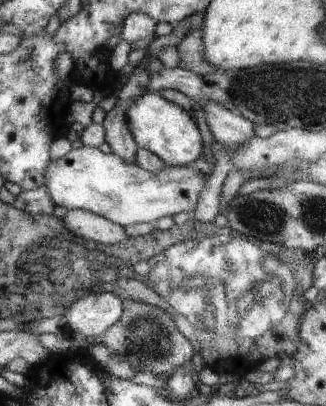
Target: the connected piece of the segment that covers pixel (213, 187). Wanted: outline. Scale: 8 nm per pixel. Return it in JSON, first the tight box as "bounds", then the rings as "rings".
{"bounds":[191,140,234,224],"rings":[[[216,140],[212,142],[212,154],[216,159],[216,168],[213,173],[207,176],[207,182],[198,194],[197,208],[191,215],[192,220],[203,224],[206,222],[213,224],[214,218],[220,213],[218,204],[220,203],[224,181],[230,170],[234,168],[229,162],[225,150]]]}

